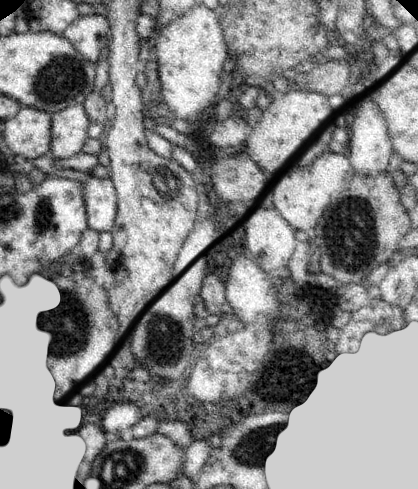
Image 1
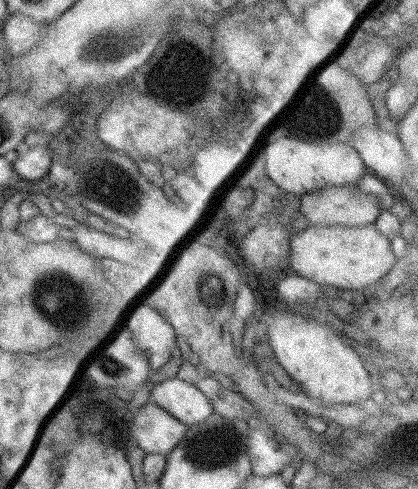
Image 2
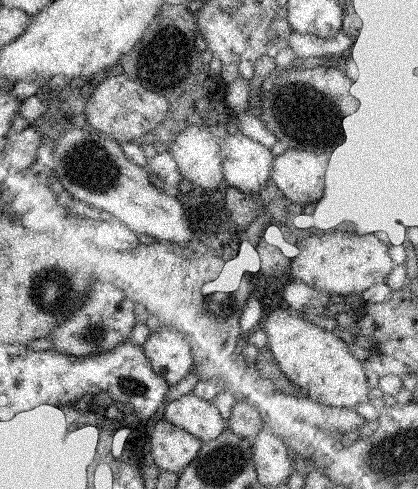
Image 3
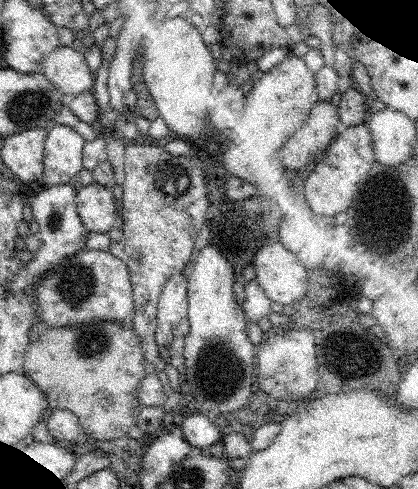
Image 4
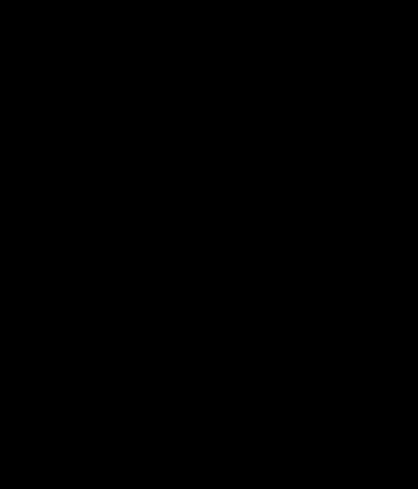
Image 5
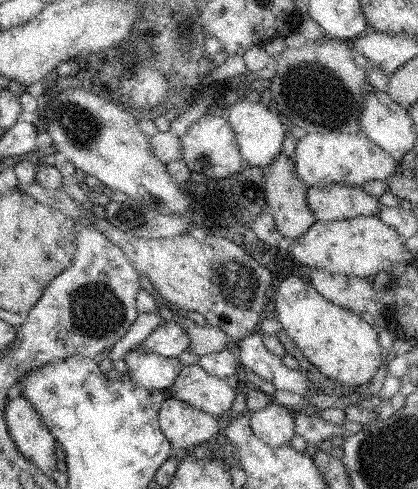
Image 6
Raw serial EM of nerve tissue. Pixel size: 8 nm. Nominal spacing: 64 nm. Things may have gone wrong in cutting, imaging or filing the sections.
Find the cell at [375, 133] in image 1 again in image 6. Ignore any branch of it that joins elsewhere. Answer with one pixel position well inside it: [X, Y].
[389, 125]

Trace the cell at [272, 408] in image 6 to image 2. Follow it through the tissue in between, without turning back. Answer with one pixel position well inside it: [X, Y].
[269, 458]

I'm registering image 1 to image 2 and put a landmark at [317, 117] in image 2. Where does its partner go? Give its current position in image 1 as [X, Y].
[351, 217]

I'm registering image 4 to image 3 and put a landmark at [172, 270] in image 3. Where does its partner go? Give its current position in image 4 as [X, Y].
[174, 237]

